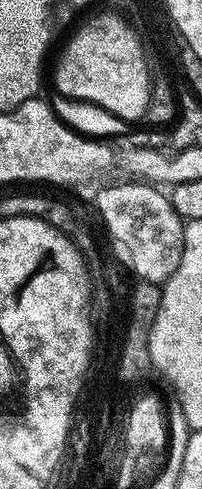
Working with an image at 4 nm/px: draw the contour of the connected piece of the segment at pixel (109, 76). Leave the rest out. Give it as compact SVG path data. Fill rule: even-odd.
M103 17L96 19L94 23L89 22L87 26L82 26L80 33L73 35L73 39L64 44L62 49L63 54L60 55L59 62L55 65L56 90L54 92L58 96L88 101L130 123L142 122L146 118L153 75L143 73L143 57L139 45L135 45L135 36L127 33L127 29L119 25L119 20Z

